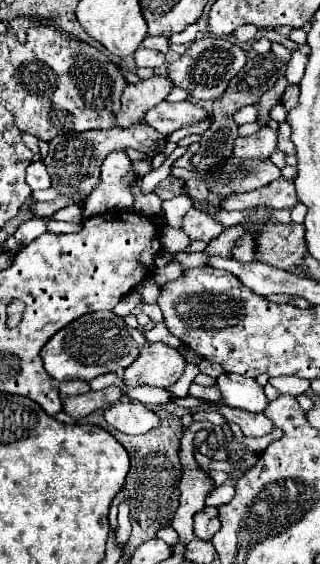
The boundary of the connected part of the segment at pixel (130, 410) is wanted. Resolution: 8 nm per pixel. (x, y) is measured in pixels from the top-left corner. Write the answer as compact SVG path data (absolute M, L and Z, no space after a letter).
M116 402L104 410L104 418L110 426L124 434L146 434L150 428L158 426L158 416L138 402Z

